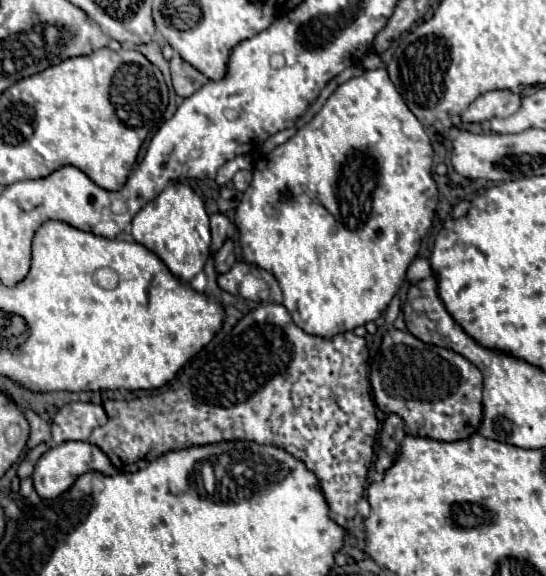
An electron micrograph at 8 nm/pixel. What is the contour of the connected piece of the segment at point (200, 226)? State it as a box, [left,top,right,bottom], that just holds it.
[132,183,210,281]

